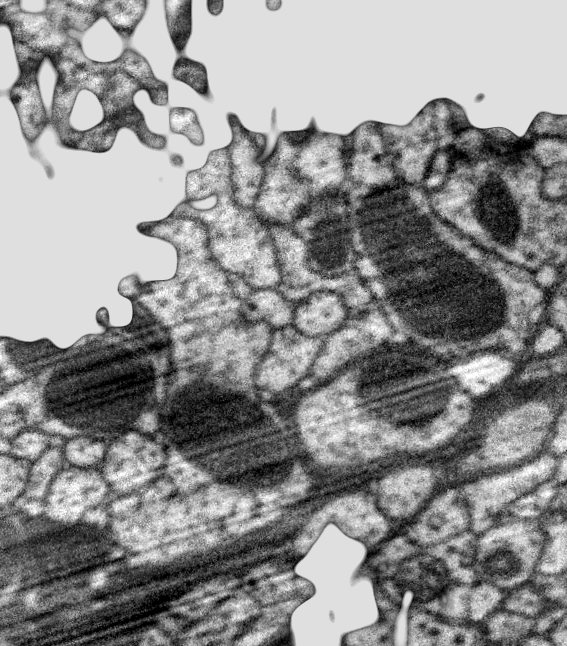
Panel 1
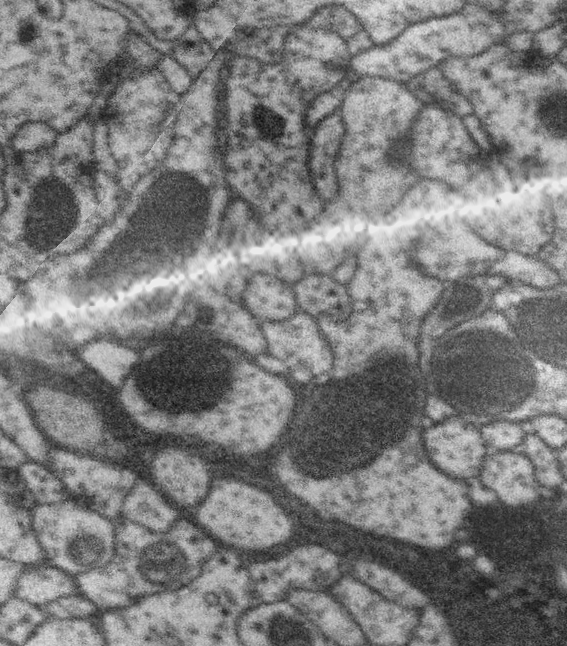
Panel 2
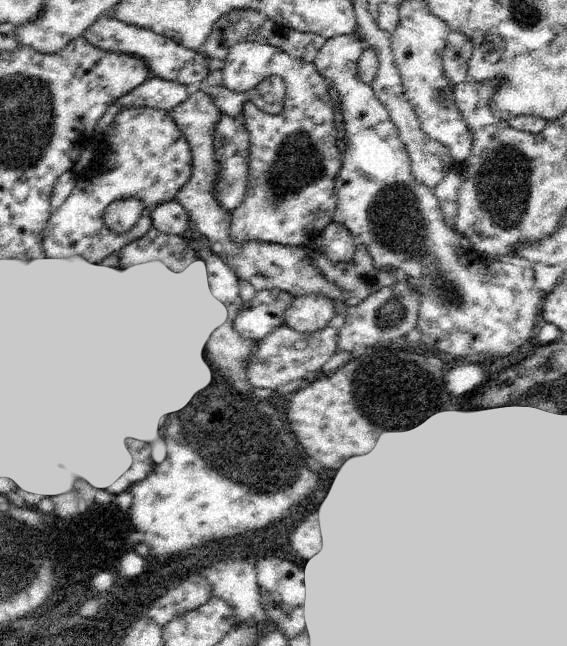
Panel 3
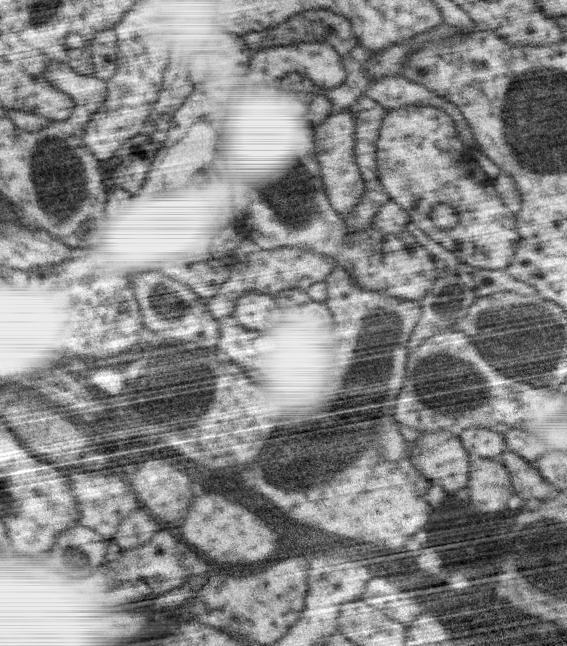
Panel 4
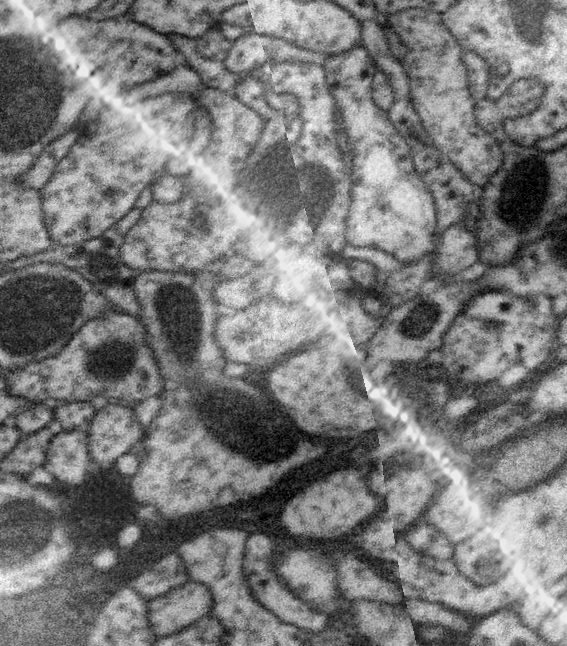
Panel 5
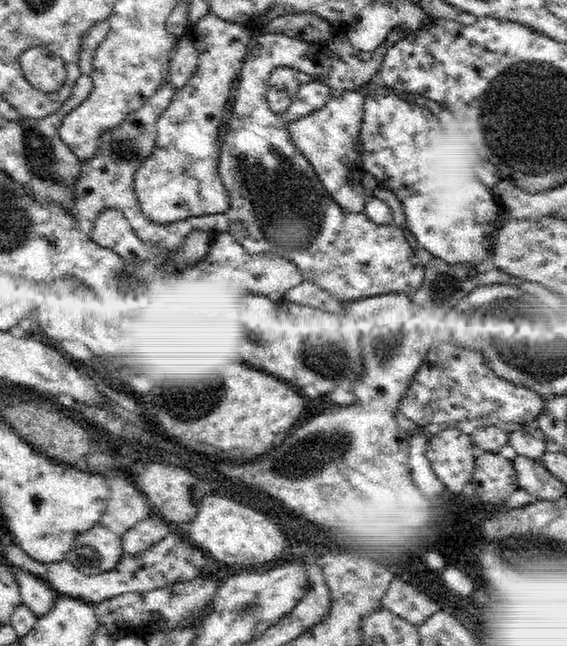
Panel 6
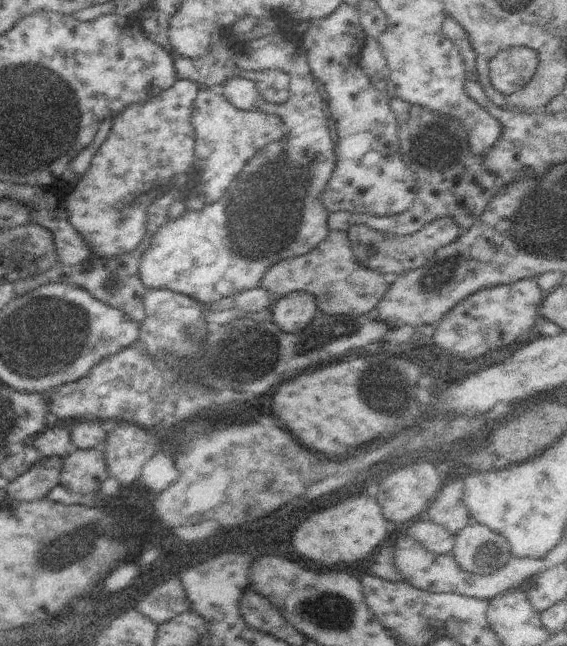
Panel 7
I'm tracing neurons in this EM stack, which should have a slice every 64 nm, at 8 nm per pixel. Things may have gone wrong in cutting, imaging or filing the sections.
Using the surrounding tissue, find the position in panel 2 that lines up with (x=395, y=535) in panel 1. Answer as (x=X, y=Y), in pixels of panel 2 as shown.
(x=189, y=521)

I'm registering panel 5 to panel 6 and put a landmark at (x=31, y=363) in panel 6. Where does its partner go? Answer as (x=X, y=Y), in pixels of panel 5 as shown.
(x=556, y=388)

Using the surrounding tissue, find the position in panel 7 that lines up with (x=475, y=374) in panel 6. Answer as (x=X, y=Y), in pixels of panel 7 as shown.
(x=101, y=374)

